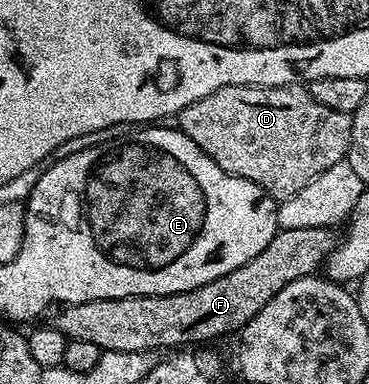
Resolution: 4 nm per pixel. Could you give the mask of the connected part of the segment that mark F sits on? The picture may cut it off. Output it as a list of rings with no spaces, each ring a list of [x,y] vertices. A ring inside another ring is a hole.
[[[294,227],[293,229],[280,229],[274,235],[274,239],[270,239],[270,243],[266,243],[266,247],[262,247],[262,251],[258,251],[258,255],[254,255],[254,259],[250,259],[250,263],[242,263],[242,267],[234,267],[234,271],[230,271],[210,283],[202,283],[202,287],[194,287],[190,291],[182,291],[174,295],[90,299],[82,303],[64,305],[55,310],[55,312],[57,311],[56,318],[50,321],[50,325],[69,342],[81,340],[94,343],[95,347],[102,351],[148,353],[153,351],[152,349],[176,351],[181,347],[200,347],[205,343],[212,343],[215,337],[224,337],[227,333],[235,334],[243,325],[250,323],[250,319],[254,319],[254,315],[258,315],[258,311],[262,311],[262,307],[266,307],[266,303],[270,303],[270,299],[274,299],[274,295],[278,295],[278,291],[282,291],[282,287],[286,287],[286,283],[294,283],[294,279],[313,276],[319,270],[316,268],[319,265],[321,268],[327,262],[328,256],[334,251],[337,242],[338,233],[335,228]]]

